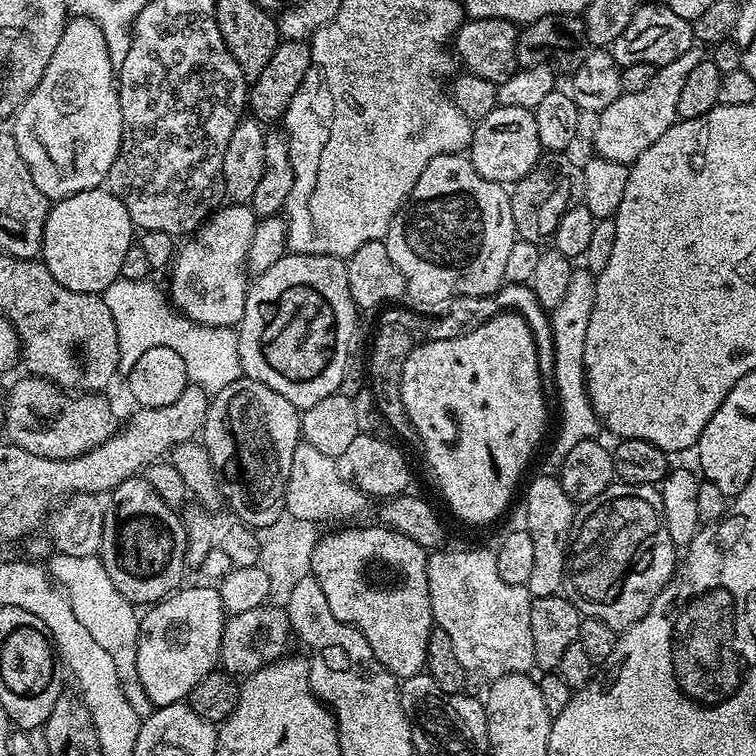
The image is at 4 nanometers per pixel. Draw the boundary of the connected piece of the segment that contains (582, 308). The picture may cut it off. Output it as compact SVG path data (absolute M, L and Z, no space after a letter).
M580 266L573 271L570 286L562 297L562 302L551 309L552 341L556 347L556 390L558 401L564 407L564 425L560 428L560 437L556 440L557 457L562 458L578 442L593 439L597 435L598 417L588 400L586 381L584 379L584 342L586 326L594 310L596 297L596 276L587 268Z

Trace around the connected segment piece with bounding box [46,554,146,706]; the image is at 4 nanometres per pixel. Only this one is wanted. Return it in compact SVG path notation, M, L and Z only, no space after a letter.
M53 555L53 560L46 564L47 571L53 581L68 597L70 606L90 630L90 635L110 658L114 658L114 670L118 674L120 689L128 695L133 704L140 706L145 703L146 697L142 690L142 682L138 678L138 638L140 637L140 620L133 601L128 600L110 582L110 574L106 574L106 566L100 561L99 555L94 556L65 556Z

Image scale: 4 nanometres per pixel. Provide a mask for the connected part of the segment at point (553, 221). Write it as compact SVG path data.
M544 152L536 159L535 166L523 176L521 180L517 180L514 187L510 192L510 214L514 218L514 226L516 227L516 235L522 240L535 240L537 242L544 242L551 237L552 233L555 232L558 222L562 218L562 214L566 214L566 210L570 210L574 205L581 203L584 198L584 169L579 163L575 164L574 161L568 157L568 154L564 152Z

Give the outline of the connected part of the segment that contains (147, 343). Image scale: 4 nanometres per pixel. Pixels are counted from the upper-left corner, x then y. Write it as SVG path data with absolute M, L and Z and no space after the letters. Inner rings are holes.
M118 278L102 294L104 304L114 318L115 332L118 334L119 366L117 371L126 374L131 370L138 359L147 350L154 348L168 348L175 350L179 357L183 358L187 368L187 376L191 383L199 384L208 392L217 392L228 384L237 383L243 375L240 356L239 333L233 328L210 327L207 324L199 324L189 319L175 307L168 305L167 297L152 284L150 280L142 279L132 281L126 278Z

